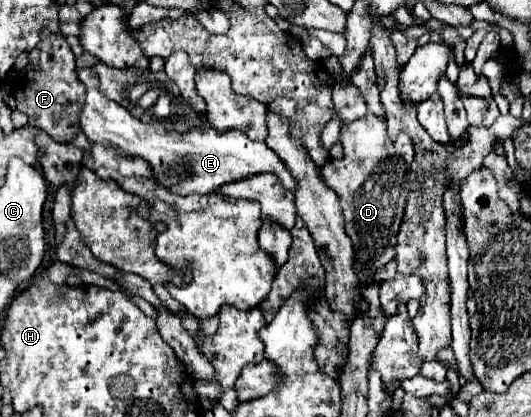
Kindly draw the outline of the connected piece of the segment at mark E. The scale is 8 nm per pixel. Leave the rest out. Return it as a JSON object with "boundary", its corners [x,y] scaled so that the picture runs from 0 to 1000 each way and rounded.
{"boundary":[[[154,163],[147,168],[151,192],[158,197],[166,230],[162,249],[151,269],[151,302],[154,317],[166,326],[173,345],[200,345],[226,365],[226,374],[241,379],[267,379],[279,388],[294,436],[335,470],[358,470],[358,465],[399,465],[411,460],[414,446],[429,436],[444,436],[452,427],[471,427],[475,417],[501,417],[512,412],[527,427],[535,451],[557,456],[557,436],[535,388],[512,369],[512,360],[497,341],[475,341],[463,321],[452,321],[452,312],[429,312],[429,321],[414,321],[411,312],[399,312],[392,293],[377,307],[362,307],[358,317],[335,321],[331,312],[316,312],[305,297],[271,297],[260,283],[252,283],[237,259],[226,249],[203,240],[188,211],[185,187],[173,168]]]}

